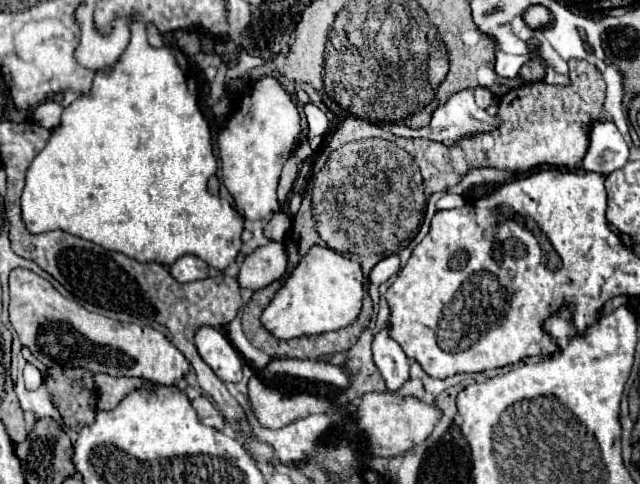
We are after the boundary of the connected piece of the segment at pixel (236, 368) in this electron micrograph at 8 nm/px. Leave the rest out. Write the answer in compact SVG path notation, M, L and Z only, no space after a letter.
M200 327L196 333L196 349L224 383L238 383L242 379L244 359L220 327Z

